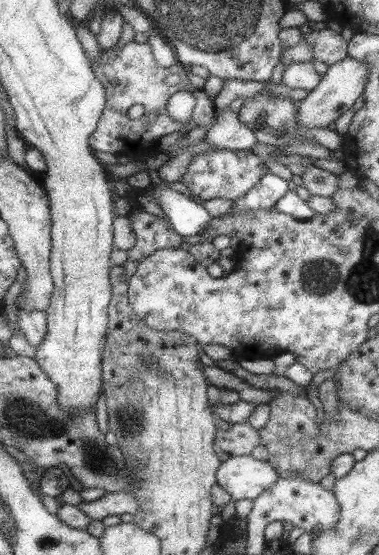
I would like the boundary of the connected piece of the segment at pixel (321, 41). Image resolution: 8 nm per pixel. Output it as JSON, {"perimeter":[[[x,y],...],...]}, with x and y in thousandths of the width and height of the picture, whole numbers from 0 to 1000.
{"perimeter":[[[802,50],[792,72],[813,76],[821,83],[821,110],[850,110],[871,119],[916,103],[916,77],[881,56],[852,50],[823,56]]]}

